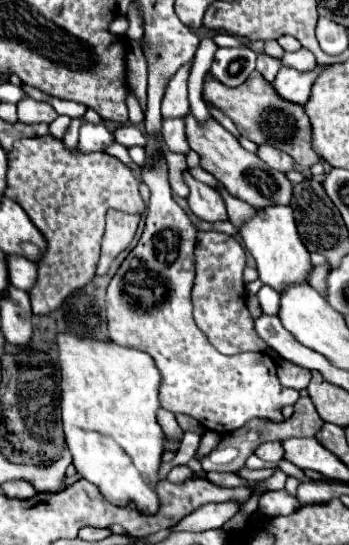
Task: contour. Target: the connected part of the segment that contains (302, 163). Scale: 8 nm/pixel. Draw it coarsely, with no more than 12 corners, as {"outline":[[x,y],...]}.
{"outline":[[258,71],[228,89],[210,75],[204,97],[240,135],[272,145],[312,177],[304,107],[272,93]]}

